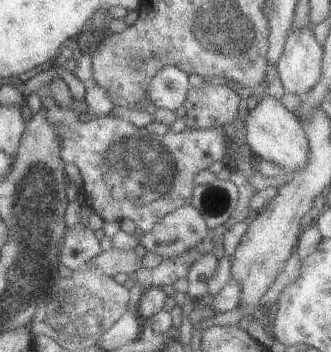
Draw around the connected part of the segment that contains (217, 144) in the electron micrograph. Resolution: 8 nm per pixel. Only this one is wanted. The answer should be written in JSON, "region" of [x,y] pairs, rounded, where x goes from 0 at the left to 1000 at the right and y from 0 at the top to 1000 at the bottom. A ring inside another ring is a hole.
{"region":[[[124,278],[127,310],[148,355],[166,361],[178,389],[178,449],[190,466],[218,463],[245,503],[251,577],[311,628],[363,631],[390,622],[426,659],[450,656],[505,605],[574,580],[583,503],[589,491],[622,483],[647,460],[689,443],[686,364],[583,369],[559,364],[547,378],[505,372],[495,384],[465,384],[450,361],[417,361],[387,349],[378,335],[317,327],[254,338],[257,298],[221,287],[215,304],[178,304],[154,281]]]}

